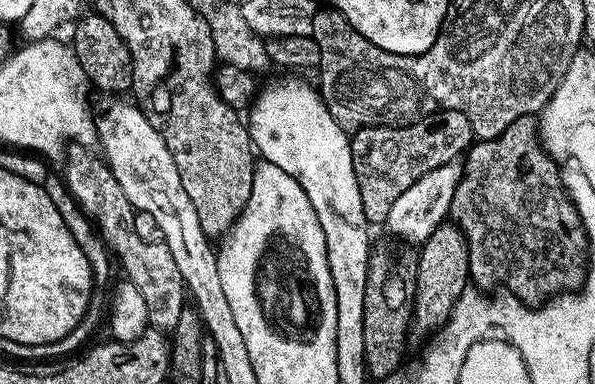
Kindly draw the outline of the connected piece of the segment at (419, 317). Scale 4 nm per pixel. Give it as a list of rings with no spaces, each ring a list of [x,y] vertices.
[[[455,223],[439,225],[419,246],[416,257],[416,287],[412,299],[412,323],[411,332],[420,337],[435,334],[437,330],[448,322],[448,316],[452,314],[452,308],[458,303],[458,299],[469,288],[470,255],[468,244],[464,238],[464,232]]]

